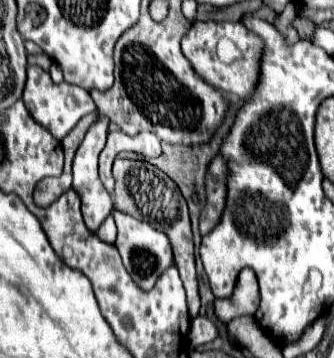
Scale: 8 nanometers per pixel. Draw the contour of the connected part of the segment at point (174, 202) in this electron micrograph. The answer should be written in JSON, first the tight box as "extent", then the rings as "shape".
{"extent":[114,160,200,318],"shape":[[[120,160],[114,162],[114,208],[120,212],[128,212],[130,216],[136,216],[138,220],[144,220],[152,224],[152,228],[164,232],[170,238],[172,250],[174,250],[174,264],[180,272],[180,278],[184,282],[186,298],[188,298],[188,312],[190,318],[198,316],[200,310],[200,294],[198,294],[198,280],[196,280],[196,268],[194,268],[194,242],[192,242],[192,228],[188,218],[188,206],[176,184],[164,176],[156,166],[138,162],[138,160]]]}

